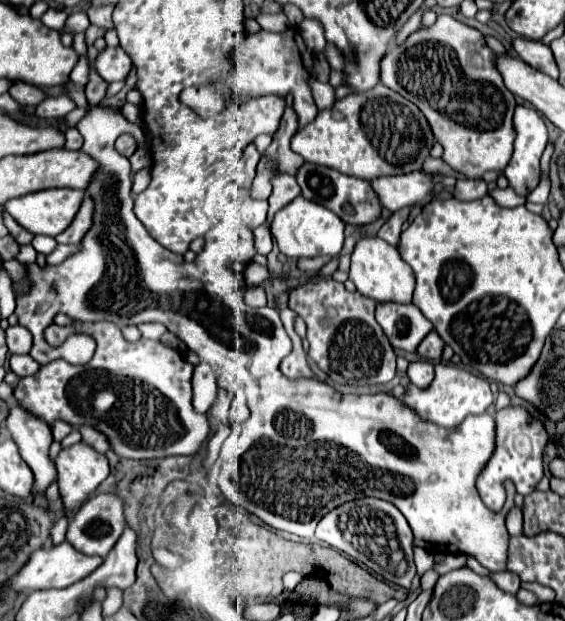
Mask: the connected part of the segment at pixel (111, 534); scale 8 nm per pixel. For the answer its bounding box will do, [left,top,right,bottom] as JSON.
[65,493,125,557]

